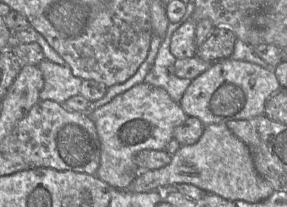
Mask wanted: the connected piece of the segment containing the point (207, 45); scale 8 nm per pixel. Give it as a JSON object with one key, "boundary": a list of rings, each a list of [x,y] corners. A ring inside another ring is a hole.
{"boundary":[[[214,26],[208,38],[197,46],[195,56],[208,62],[230,58],[237,39],[231,28]]]}

